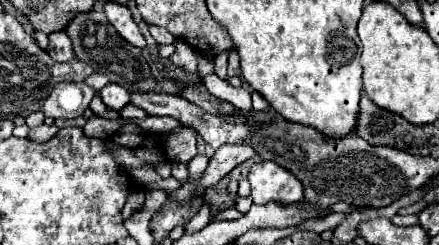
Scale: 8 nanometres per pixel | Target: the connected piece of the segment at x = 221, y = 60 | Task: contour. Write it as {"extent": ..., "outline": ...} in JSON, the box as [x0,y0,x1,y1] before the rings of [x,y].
{"extent":[214,49,234,79],"outline":[[[234,49],[224,51],[224,53],[218,53],[218,55],[214,57],[216,73],[218,73],[218,77],[222,77],[222,79],[228,79],[228,77],[226,77],[226,67],[228,67],[228,57],[230,57],[230,53],[232,53],[232,51],[234,51]]]}

